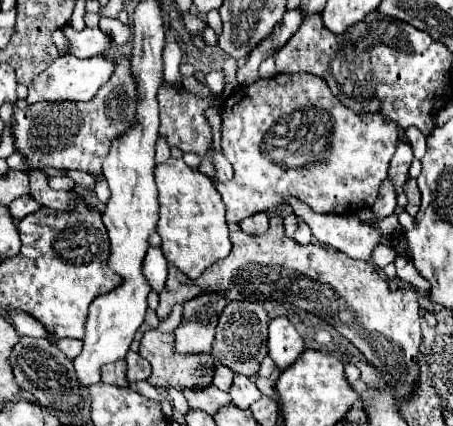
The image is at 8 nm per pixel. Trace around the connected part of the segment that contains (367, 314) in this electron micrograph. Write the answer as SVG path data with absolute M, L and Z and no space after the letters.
M271 217L271 227L261 237L249 237L243 231L231 233L233 251L223 261L211 265L197 281L185 279L181 271L169 265L167 283L159 295L157 317L169 317L175 303L185 303L205 291L225 289L227 299L237 301L285 301L297 305L347 337L381 375L381 383L393 389L393 397L407 401L419 383L419 347L421 317L415 289L391 291L387 281L369 261L355 261L345 253L319 245L299 245L283 235L283 219Z

